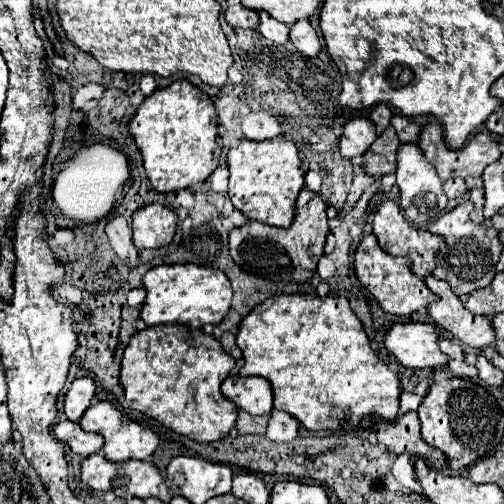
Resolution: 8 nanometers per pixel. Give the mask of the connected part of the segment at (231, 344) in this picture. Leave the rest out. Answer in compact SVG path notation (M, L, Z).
M223 332L223 336L221 336L219 340L221 340L221 346L223 346L223 350L225 350L227 354L231 354L231 356L235 356L235 358L241 358L241 350L239 350L237 344L235 344L235 334Z

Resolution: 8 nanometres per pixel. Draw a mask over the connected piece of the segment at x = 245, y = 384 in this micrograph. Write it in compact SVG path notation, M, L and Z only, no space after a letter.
M229 376L221 392L225 398L229 398L237 408L259 416L259 414L269 414L273 410L273 392L271 384L265 378L259 376Z

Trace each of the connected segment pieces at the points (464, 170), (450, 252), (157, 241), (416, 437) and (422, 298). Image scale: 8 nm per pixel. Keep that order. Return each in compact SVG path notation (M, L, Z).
M431 118L425 126L425 130L421 132L421 140L419 140L419 148L423 148L423 154L427 156L427 160L437 168L437 174L441 180L449 180L449 178L467 178L467 176L481 176L485 166L489 166L491 162L495 162L501 156L499 144L489 136L489 132L477 132L465 148L459 150L451 150L445 144L443 138L443 128L441 122L437 122L435 118Z
M469 200L461 202L457 208L453 208L451 212L445 212L429 226L429 232L445 238L445 244L441 246L441 250L437 254L437 270L433 272L433 276L449 282L451 290L457 296L465 296L477 288L485 288L495 276L495 264L499 262L499 256L503 250L503 244L497 240L495 228L477 226L471 220L469 214L473 210L475 210L475 206Z
M149 204L133 214L133 244L137 248L163 248L175 236L177 214L163 204Z
M417 412L401 414L401 420L373 420L373 432L379 438L379 444L387 446L395 454L411 454L419 458L427 458L433 450L427 446L427 442L421 438L421 426Z
M373 234L365 236L361 240L361 244L357 246L355 274L357 274L359 282L379 300L381 308L395 316L411 316L413 312L427 308L431 302L439 300L439 296L435 296L427 288L427 284L411 272L411 262L407 258L393 258L387 252L383 252Z

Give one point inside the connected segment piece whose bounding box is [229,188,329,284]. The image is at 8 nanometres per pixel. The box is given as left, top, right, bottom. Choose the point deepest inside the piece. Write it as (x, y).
(291, 253)

